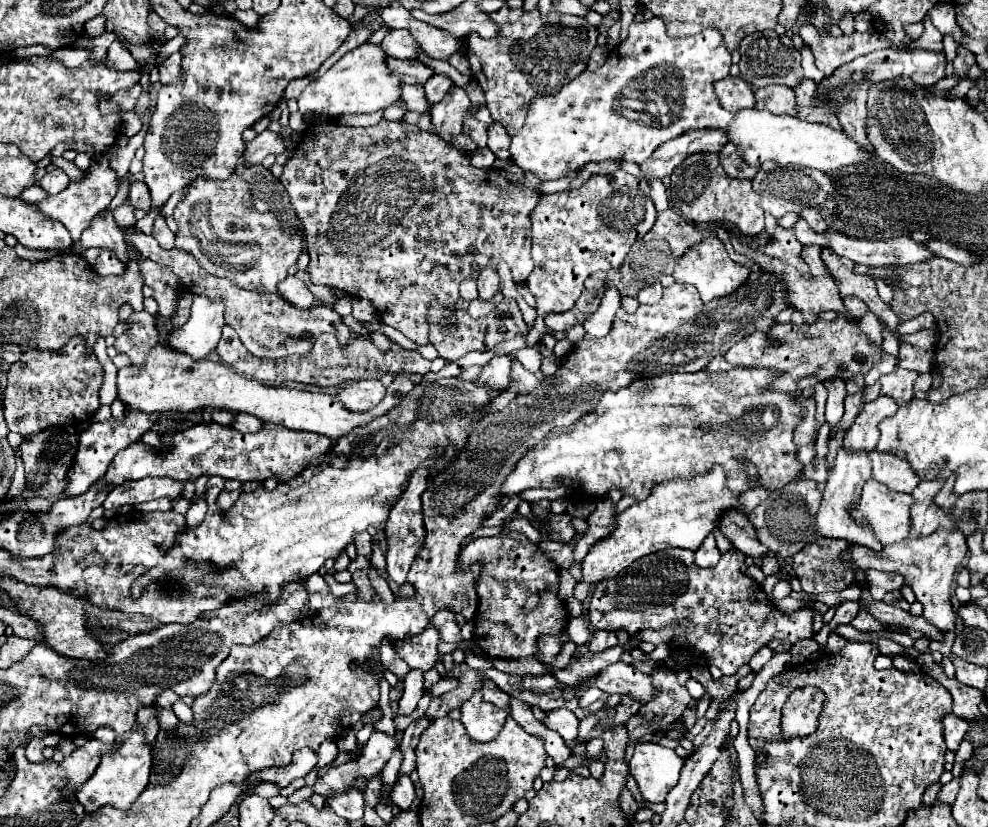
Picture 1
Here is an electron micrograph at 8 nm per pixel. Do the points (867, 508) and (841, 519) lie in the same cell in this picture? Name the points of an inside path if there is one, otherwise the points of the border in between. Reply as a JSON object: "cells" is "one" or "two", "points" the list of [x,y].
{"cells":"two","points":[[869,481],[862,489],[859,503],[854,508],[851,508],[851,512],[855,520],[870,524],[876,535]]}

